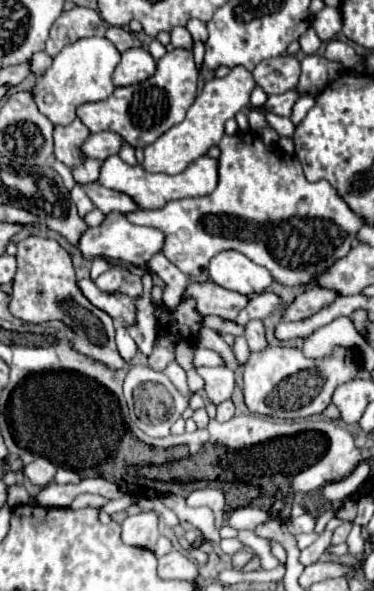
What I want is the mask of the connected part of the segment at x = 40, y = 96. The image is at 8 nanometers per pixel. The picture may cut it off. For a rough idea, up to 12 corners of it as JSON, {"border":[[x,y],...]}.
{"border":[[107,38],[65,46],[33,88],[39,110],[67,126],[113,94],[121,54]]}

